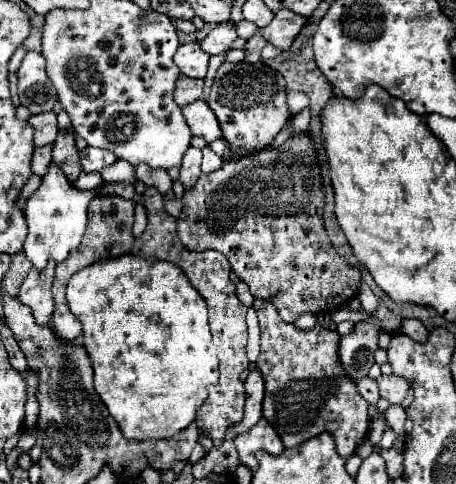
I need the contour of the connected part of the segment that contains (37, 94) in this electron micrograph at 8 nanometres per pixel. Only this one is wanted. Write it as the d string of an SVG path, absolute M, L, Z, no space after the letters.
M28 52L18 70L18 96L20 104L32 114L50 112L58 100L56 88L48 80L46 60L40 52Z

